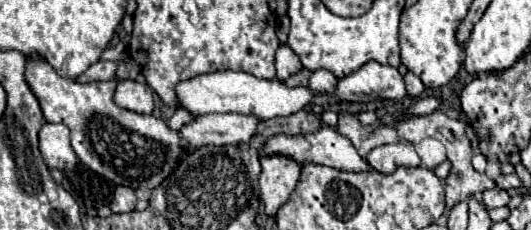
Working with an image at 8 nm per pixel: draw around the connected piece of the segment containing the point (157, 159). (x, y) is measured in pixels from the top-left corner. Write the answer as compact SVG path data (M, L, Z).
M29 58L25 78L41 104L45 120L65 124L71 130L71 146L85 166L115 186L127 186L135 192L151 192L175 172L189 152L195 152L197 148L185 144L179 132L171 130L161 118L137 114L113 104L113 88L117 88L119 80L133 80L131 76L139 76L139 72L141 68L131 58L125 58L119 62L119 74L115 80L77 84L69 78L61 78L45 60Z

